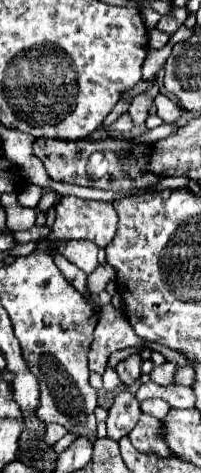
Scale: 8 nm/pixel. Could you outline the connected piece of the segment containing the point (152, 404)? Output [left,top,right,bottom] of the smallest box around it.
[140,399,170,419]

